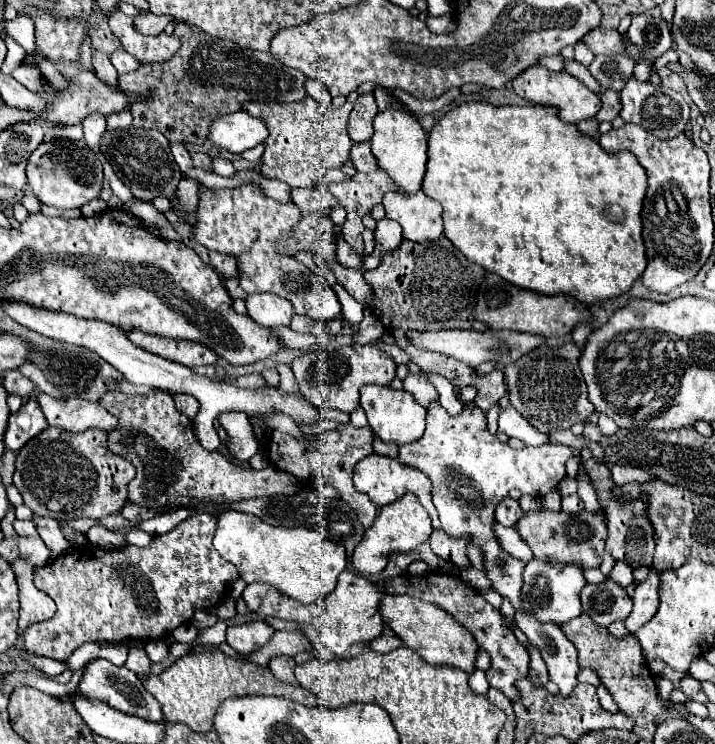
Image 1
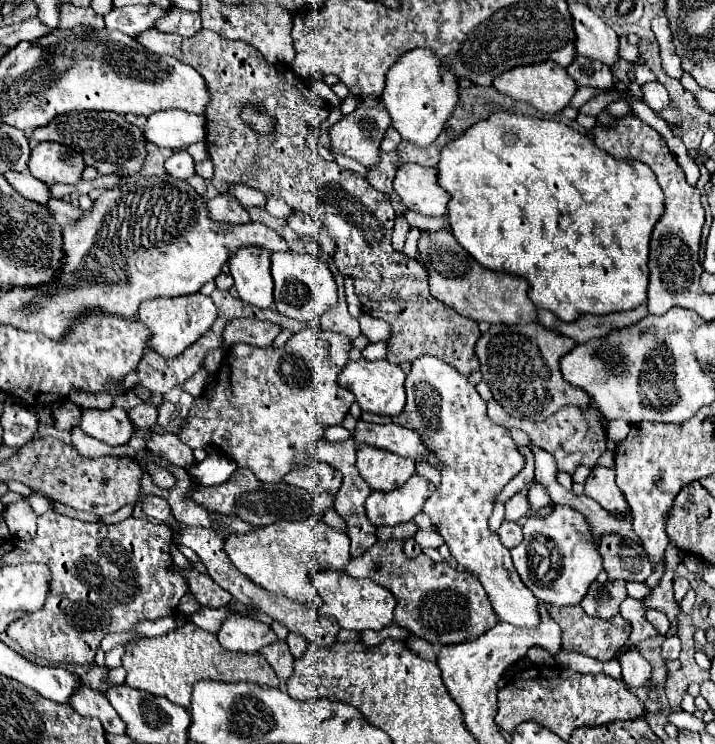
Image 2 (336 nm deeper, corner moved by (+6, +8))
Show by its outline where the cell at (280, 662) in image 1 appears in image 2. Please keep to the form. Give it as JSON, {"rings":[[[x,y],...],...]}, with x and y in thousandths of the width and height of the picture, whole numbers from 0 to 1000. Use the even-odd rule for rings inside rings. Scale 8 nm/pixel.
{"rings":[[[385,863],[385,866],[379,866],[379,868],[371,868],[368,874],[365,874],[365,879],[371,882],[371,887],[382,895],[382,901],[387,903],[387,909],[390,909],[390,914],[401,914],[407,906],[410,906],[410,890],[413,890],[413,884],[407,882],[407,876],[404,876],[404,868],[401,868],[401,863]]]}

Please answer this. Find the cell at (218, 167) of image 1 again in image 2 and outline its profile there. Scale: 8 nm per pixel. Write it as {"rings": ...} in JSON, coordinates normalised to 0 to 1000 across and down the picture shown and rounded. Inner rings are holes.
{"rings":[[[329,247],[323,250],[320,259],[330,265],[340,277],[371,280],[372,262],[355,253]]]}

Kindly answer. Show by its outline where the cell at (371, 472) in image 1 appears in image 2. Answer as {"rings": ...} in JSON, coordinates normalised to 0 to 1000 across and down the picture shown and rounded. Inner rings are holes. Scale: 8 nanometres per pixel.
{"rings":[[[499,599],[499,632],[522,659],[547,661],[575,642],[580,634],[580,621],[541,605]]]}

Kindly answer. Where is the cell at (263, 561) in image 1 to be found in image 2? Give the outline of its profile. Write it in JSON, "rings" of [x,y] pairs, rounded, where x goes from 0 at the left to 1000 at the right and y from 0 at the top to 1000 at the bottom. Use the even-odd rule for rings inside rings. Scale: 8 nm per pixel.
{"rings":[[[443,696],[415,702],[390,699],[345,718],[323,718],[315,726],[315,742],[320,742],[320,753],[326,755],[326,761],[365,790],[382,798],[401,801],[407,806],[418,806],[438,820],[443,820],[449,804],[443,793],[438,793],[432,772],[438,766],[480,766],[491,753],[488,720]]]}

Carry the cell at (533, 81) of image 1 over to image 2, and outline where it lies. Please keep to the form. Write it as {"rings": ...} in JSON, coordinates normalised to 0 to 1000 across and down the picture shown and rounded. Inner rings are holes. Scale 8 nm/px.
{"rings":[[[757,83],[757,86],[745,86],[745,89],[717,91],[706,99],[701,99],[701,105],[695,105],[695,110],[690,110],[690,116],[717,134],[740,137],[759,153],[785,151],[790,142],[796,142],[799,132],[807,124],[807,113],[801,110],[801,105],[796,105],[793,94],[787,89],[779,89],[776,83]]]}

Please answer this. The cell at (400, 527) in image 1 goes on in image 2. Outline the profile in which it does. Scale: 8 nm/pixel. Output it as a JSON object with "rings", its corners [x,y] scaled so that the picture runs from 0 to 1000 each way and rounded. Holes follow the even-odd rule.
{"rings":[[[578,637],[550,661],[522,659],[510,675],[513,696],[524,707],[555,707],[575,702],[589,688],[592,675],[606,664],[606,659],[608,653],[586,637]]]}

